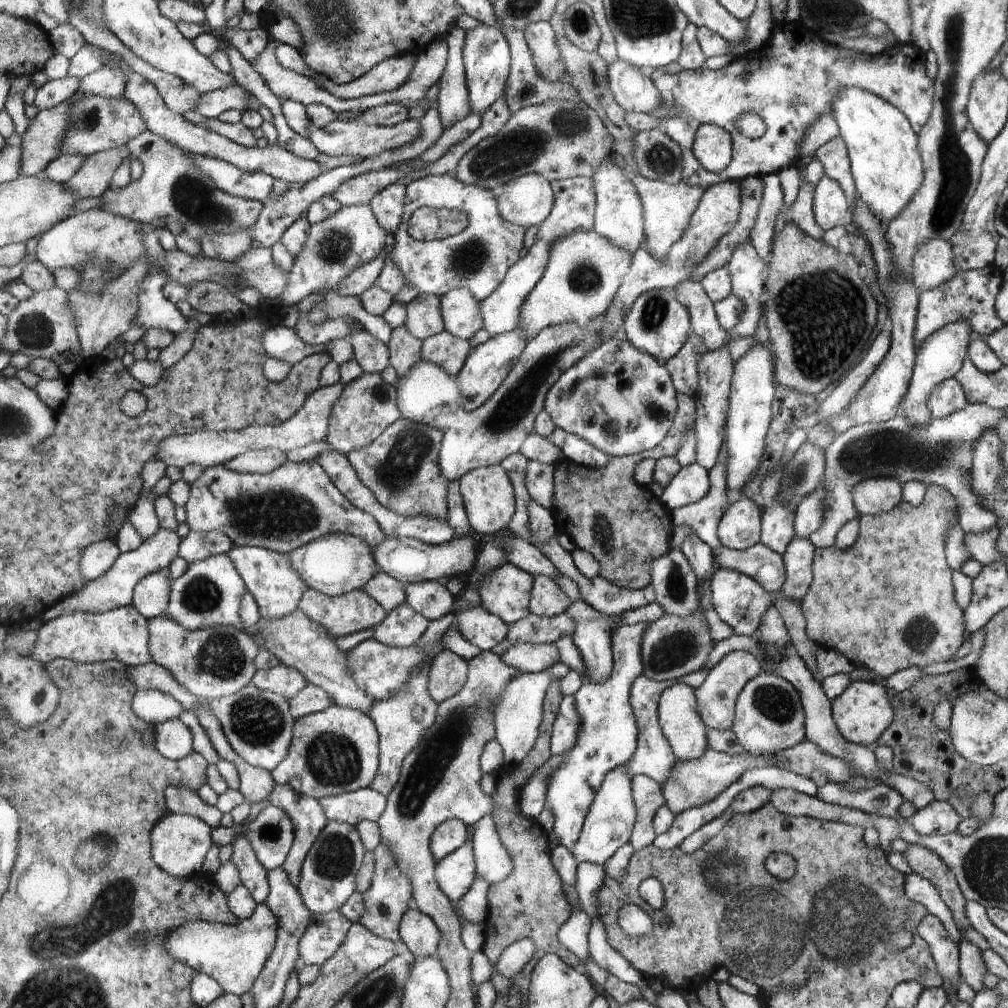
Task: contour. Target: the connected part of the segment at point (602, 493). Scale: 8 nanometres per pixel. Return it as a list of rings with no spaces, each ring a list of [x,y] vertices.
[[[677,393],[678,409],[673,426],[665,440],[647,452],[641,452],[633,456],[616,457],[611,456],[611,462],[603,468],[591,468],[574,463],[571,460],[557,464],[555,467],[555,508],[553,508],[558,532],[567,534],[579,549],[590,552],[599,561],[601,566],[600,576],[609,582],[631,590],[641,590],[652,584],[653,560],[669,556],[671,548],[671,528],[665,528],[663,522],[667,522],[667,507],[653,508],[653,502],[659,502],[659,498],[647,488],[637,484],[635,474],[637,464],[645,459],[661,459],[663,457],[675,457],[681,452],[681,446],[685,444],[685,434],[696,420],[696,402],[694,397],[688,393]]]

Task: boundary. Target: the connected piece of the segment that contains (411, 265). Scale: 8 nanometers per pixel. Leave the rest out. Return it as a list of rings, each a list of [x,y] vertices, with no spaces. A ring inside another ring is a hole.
[[[453,175],[431,176],[411,182],[407,186],[404,215],[401,226],[394,234],[395,248],[391,260],[399,266],[405,282],[419,293],[443,295],[457,288],[469,288],[480,302],[493,296],[509,271],[520,262],[521,250],[525,248],[526,228],[511,224],[497,206],[497,195],[493,190],[476,184],[465,184]],[[425,198],[455,198],[459,210],[469,214],[469,226],[457,236],[441,240],[418,241],[408,231],[412,214],[418,208],[425,208]],[[459,198],[459,200],[457,200]]]

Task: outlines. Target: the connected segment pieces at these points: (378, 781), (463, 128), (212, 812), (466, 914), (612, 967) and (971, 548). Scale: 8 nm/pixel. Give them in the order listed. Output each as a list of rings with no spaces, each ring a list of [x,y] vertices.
[[[429,664],[421,666],[421,672],[397,692],[397,696],[389,700],[377,700],[373,706],[371,718],[375,722],[380,733],[380,771],[376,779],[371,783],[371,788],[377,789],[377,792],[389,796],[393,788],[400,782],[402,767],[408,754],[411,754],[423,740],[426,732],[437,722],[437,710],[440,704],[432,697],[429,692]]]
[[[470,114],[467,118],[460,120],[455,126],[449,127],[441,136],[441,140],[435,144],[429,152],[425,152],[421,156],[423,162],[437,162],[439,158],[445,156],[447,151],[458,142],[462,140],[467,140],[473,132],[481,128],[481,122],[483,122],[483,117],[481,114]]]
[[[169,786],[166,790],[167,806],[169,813],[176,815],[196,816],[205,820],[212,829],[218,828],[223,813],[216,806],[207,804],[200,795],[200,791],[195,792],[185,786]]]
[[[476,874],[475,882],[465,894],[464,899],[460,903],[455,903],[456,909],[467,922],[480,926],[489,918],[489,888],[489,882]]]
[[[597,916],[597,920],[592,921],[590,953],[591,958],[603,969],[611,972],[615,978],[627,980],[630,962],[609,944],[607,928],[601,916]]]
[[[991,528],[985,532],[977,532],[977,534],[965,534],[963,536],[963,548],[967,550],[971,559],[977,560],[981,566],[987,566],[991,562],[999,562],[1004,564],[1001,560],[1005,554],[999,554],[995,550],[995,540],[998,537],[998,530]]]

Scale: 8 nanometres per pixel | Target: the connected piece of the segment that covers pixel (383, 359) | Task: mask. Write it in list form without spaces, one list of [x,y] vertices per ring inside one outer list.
[[[359,326],[351,332],[349,342],[355,349],[355,359],[363,367],[364,372],[377,374],[392,366],[389,346],[373,336],[364,326]]]

